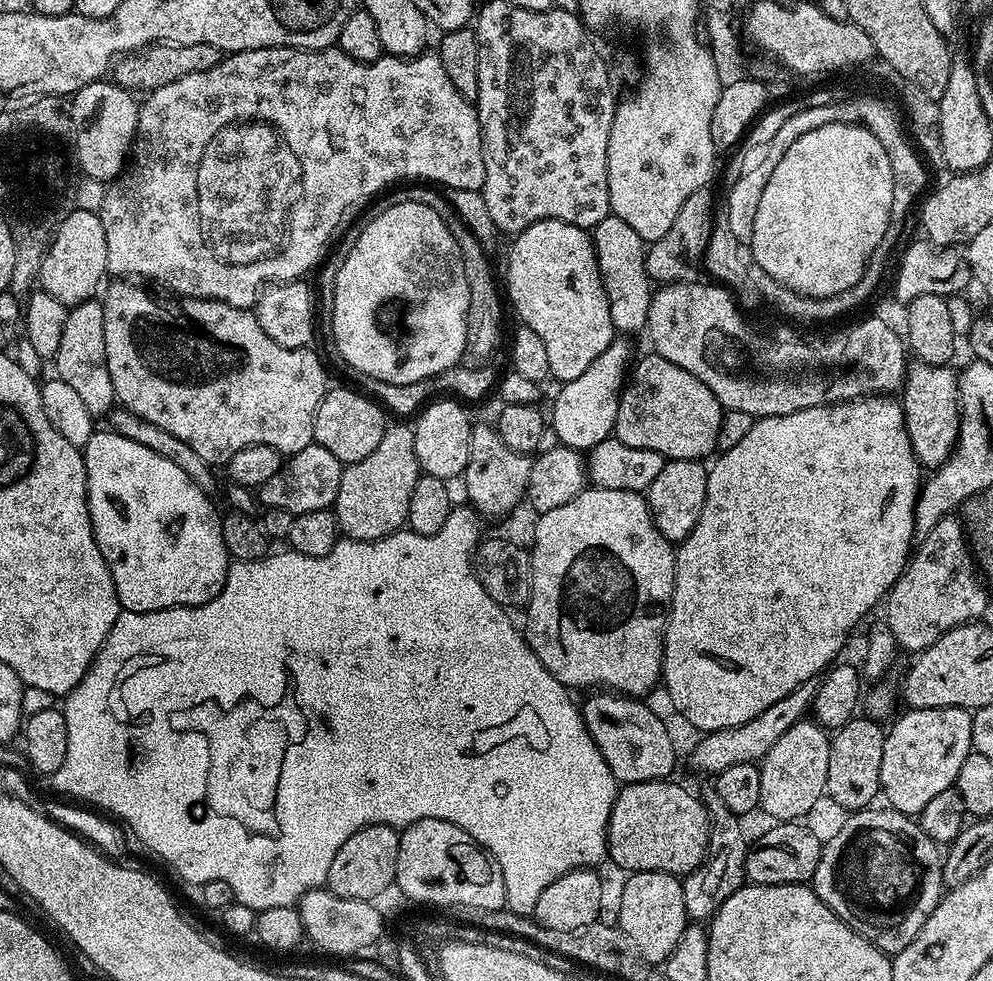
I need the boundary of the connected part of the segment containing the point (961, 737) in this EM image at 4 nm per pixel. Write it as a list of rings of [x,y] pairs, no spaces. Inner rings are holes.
[[[908,708],[902,712],[891,721],[892,729],[887,729],[884,738],[880,790],[896,811],[916,818],[934,794],[955,785],[962,762],[972,752],[972,712],[966,708]]]

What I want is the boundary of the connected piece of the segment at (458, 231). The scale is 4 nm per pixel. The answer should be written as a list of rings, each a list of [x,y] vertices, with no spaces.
[[[406,186],[397,187],[396,190],[400,196],[416,196],[414,202],[430,206],[430,210],[434,210],[434,214],[438,214],[438,218],[442,218],[442,222],[446,222],[446,230],[450,230],[450,234],[454,234],[454,242],[458,242],[458,250],[462,258],[462,266],[466,274],[466,286],[470,290],[470,306],[468,307],[468,337],[466,338],[466,346],[464,347],[464,356],[472,359],[472,362],[484,362],[489,359],[488,355],[496,348],[496,343],[500,340],[500,296],[502,300],[502,292],[496,289],[496,276],[492,273],[492,264],[488,261],[489,253],[478,242],[478,238],[474,238],[474,234],[466,226],[466,222],[462,222],[460,215],[454,210],[451,202],[444,204],[447,195],[432,196],[435,187],[430,186],[426,192],[410,192]]]

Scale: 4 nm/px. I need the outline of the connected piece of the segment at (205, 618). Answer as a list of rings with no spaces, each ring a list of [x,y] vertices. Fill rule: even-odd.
[[[471,506],[453,507],[450,518],[446,518],[446,526],[438,530],[438,534],[423,536],[411,530],[397,530],[384,536],[380,540],[350,540],[347,538],[337,539],[334,550],[322,558],[310,558],[306,554],[298,554],[291,550],[284,552],[273,551],[271,554],[262,557],[261,560],[238,560],[229,563],[228,577],[222,586],[222,590],[210,602],[199,604],[193,608],[167,608],[157,612],[126,612],[121,611],[120,617],[114,622],[106,642],[98,650],[98,654],[93,658],[92,665],[86,670],[82,682],[69,692],[62,704],[62,711],[66,718],[66,758],[62,758],[62,766],[53,772],[50,777],[50,783],[61,792],[61,797],[77,796],[77,801],[83,802],[88,806],[101,804],[105,808],[105,813],[111,814],[117,821],[126,825],[127,831],[133,836],[136,835],[150,851],[156,856],[161,856],[178,875],[184,880],[189,880],[195,886],[203,886],[206,882],[226,882],[230,886],[233,897],[239,903],[255,908],[257,912],[273,908],[274,906],[293,906],[305,892],[311,888],[323,888],[328,882],[328,871],[330,862],[334,862],[334,854],[358,830],[362,830],[371,824],[388,824],[391,828],[403,830],[409,824],[419,820],[448,820],[454,826],[458,826],[475,844],[480,845],[489,856],[492,857],[498,867],[502,870],[502,882],[506,886],[506,894],[509,898],[515,896],[528,896],[535,898],[550,886],[562,874],[572,872],[575,868],[592,868],[601,859],[602,861],[608,855],[608,819],[610,810],[616,801],[618,791],[618,782],[606,766],[606,758],[594,746],[594,738],[584,725],[584,717],[578,704],[571,700],[569,689],[554,678],[542,666],[542,662],[534,654],[532,647],[528,645],[527,639],[518,629],[512,625],[512,620],[507,616],[509,613],[478,582],[476,569],[474,567],[474,552],[476,545],[482,539],[480,533],[481,517],[475,508]]]

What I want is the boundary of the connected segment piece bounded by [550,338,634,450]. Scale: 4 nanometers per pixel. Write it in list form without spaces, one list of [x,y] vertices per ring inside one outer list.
[[[613,339],[610,346],[606,346],[606,350],[602,350],[602,354],[598,354],[598,358],[594,358],[594,362],[590,362],[588,369],[578,378],[563,381],[559,385],[560,393],[556,396],[556,401],[552,404],[552,416],[550,412],[550,428],[556,431],[556,436],[561,445],[565,448],[575,448],[577,450],[591,450],[594,446],[598,446],[598,442],[609,439],[613,435],[616,419],[618,418],[618,402],[620,394],[624,390],[626,377],[630,372],[630,365],[633,363],[632,348],[627,344],[627,339]]]

